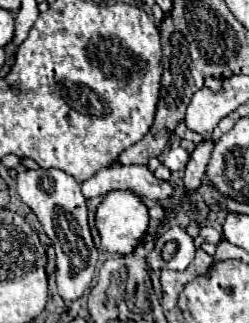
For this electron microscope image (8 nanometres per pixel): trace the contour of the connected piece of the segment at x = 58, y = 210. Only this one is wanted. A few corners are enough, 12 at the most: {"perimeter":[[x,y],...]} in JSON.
{"perimeter":[[60,169],[18,173],[18,195],[56,249],[66,303],[90,289],[98,249],[80,185]]}

